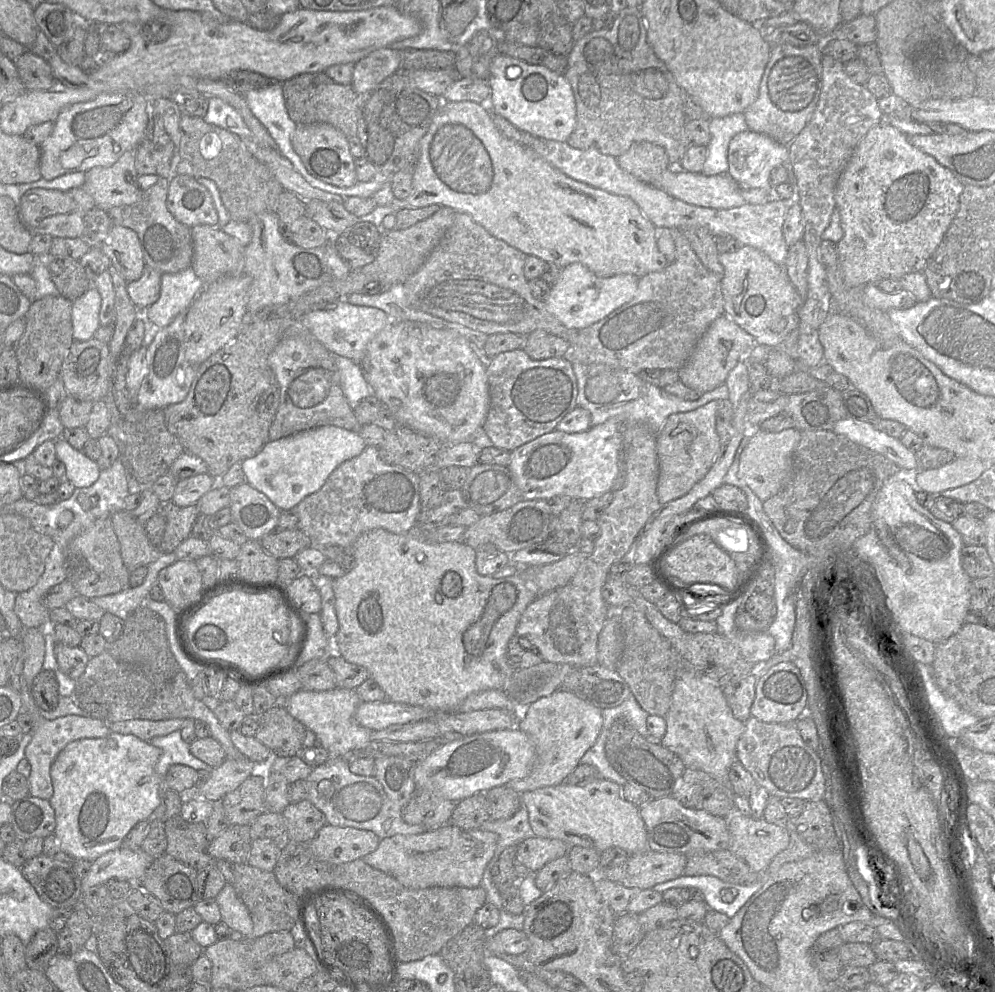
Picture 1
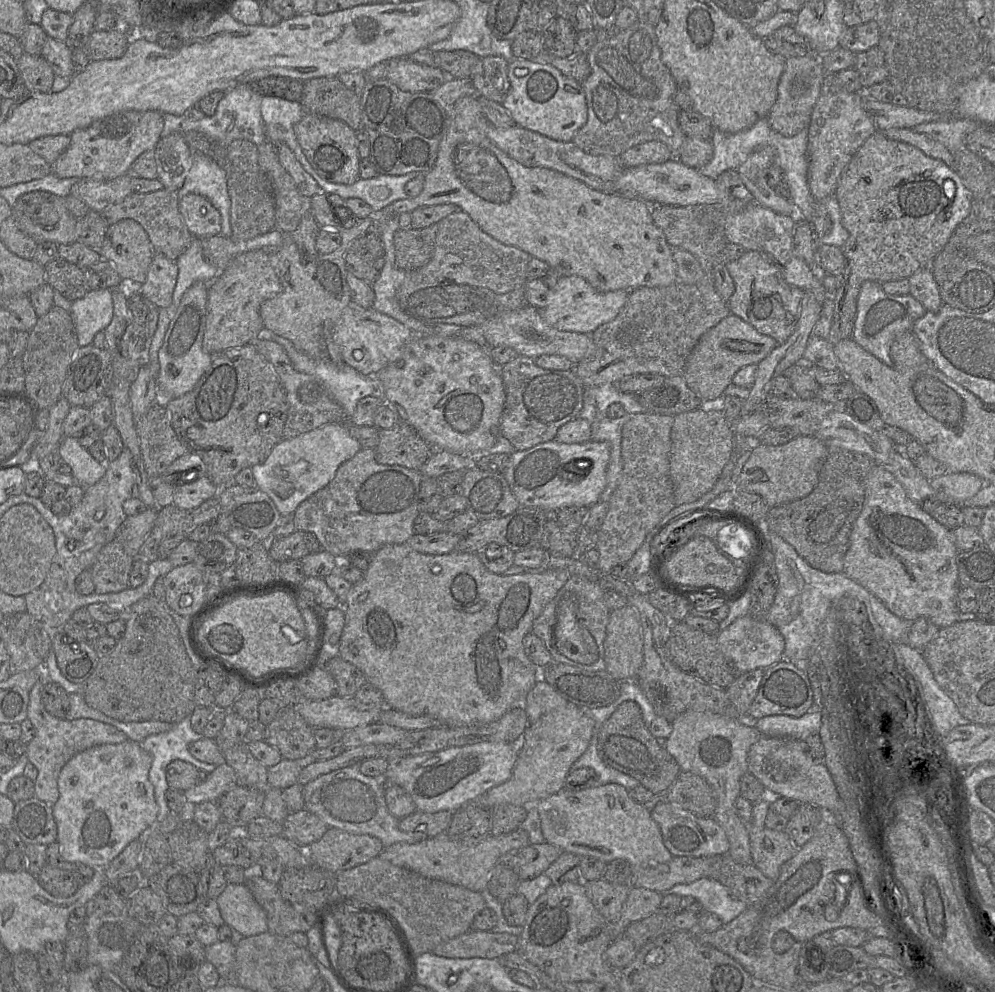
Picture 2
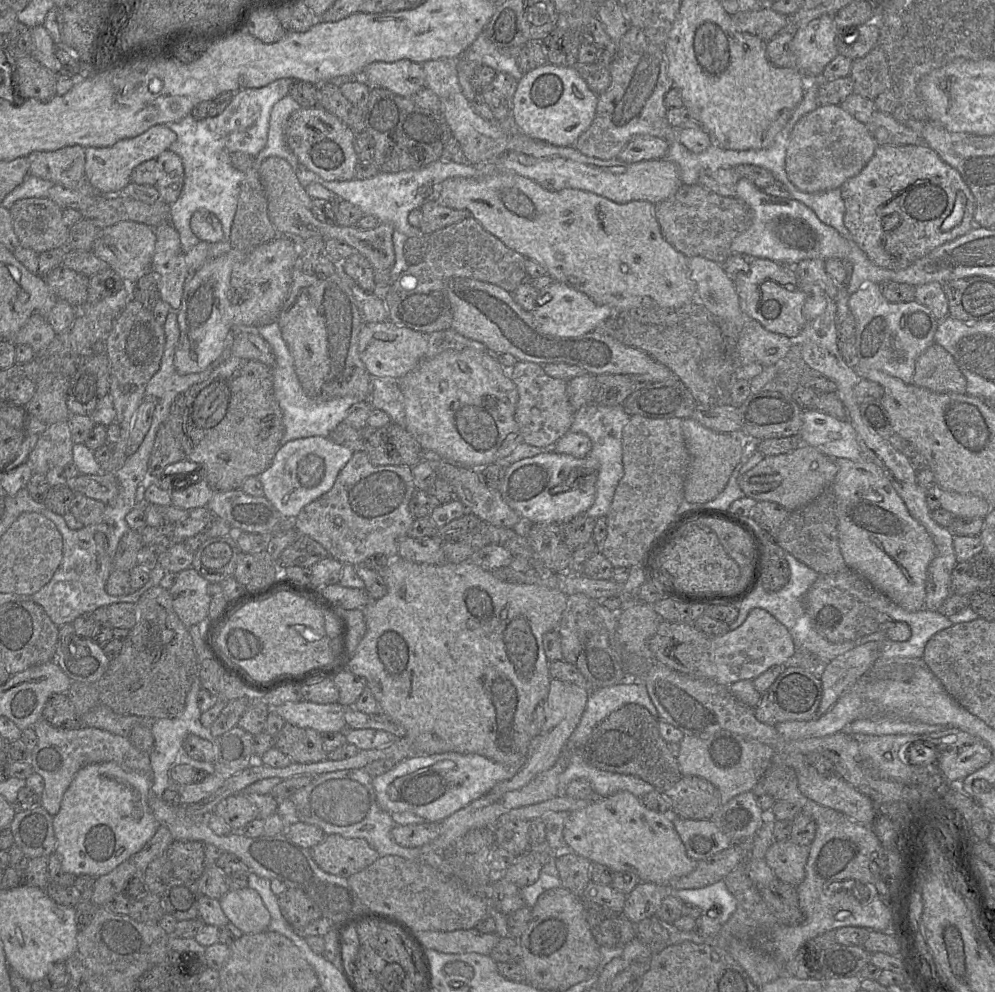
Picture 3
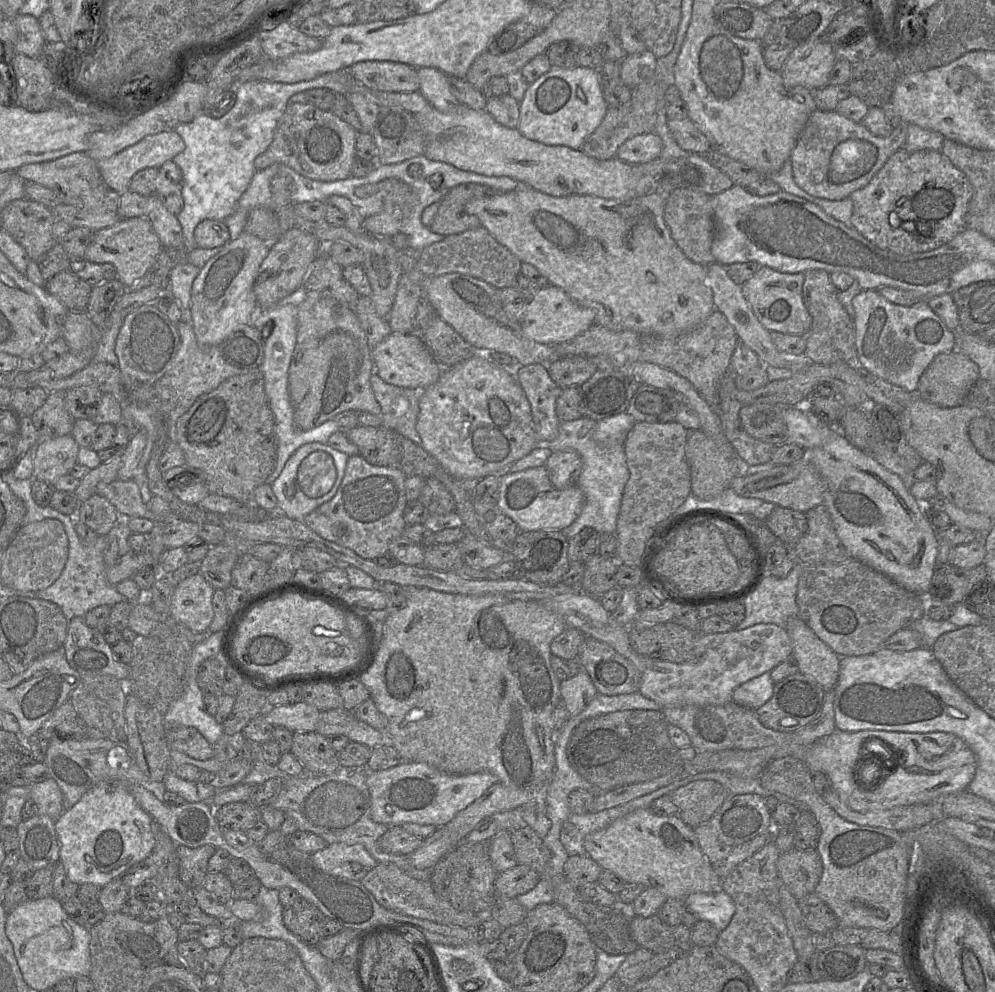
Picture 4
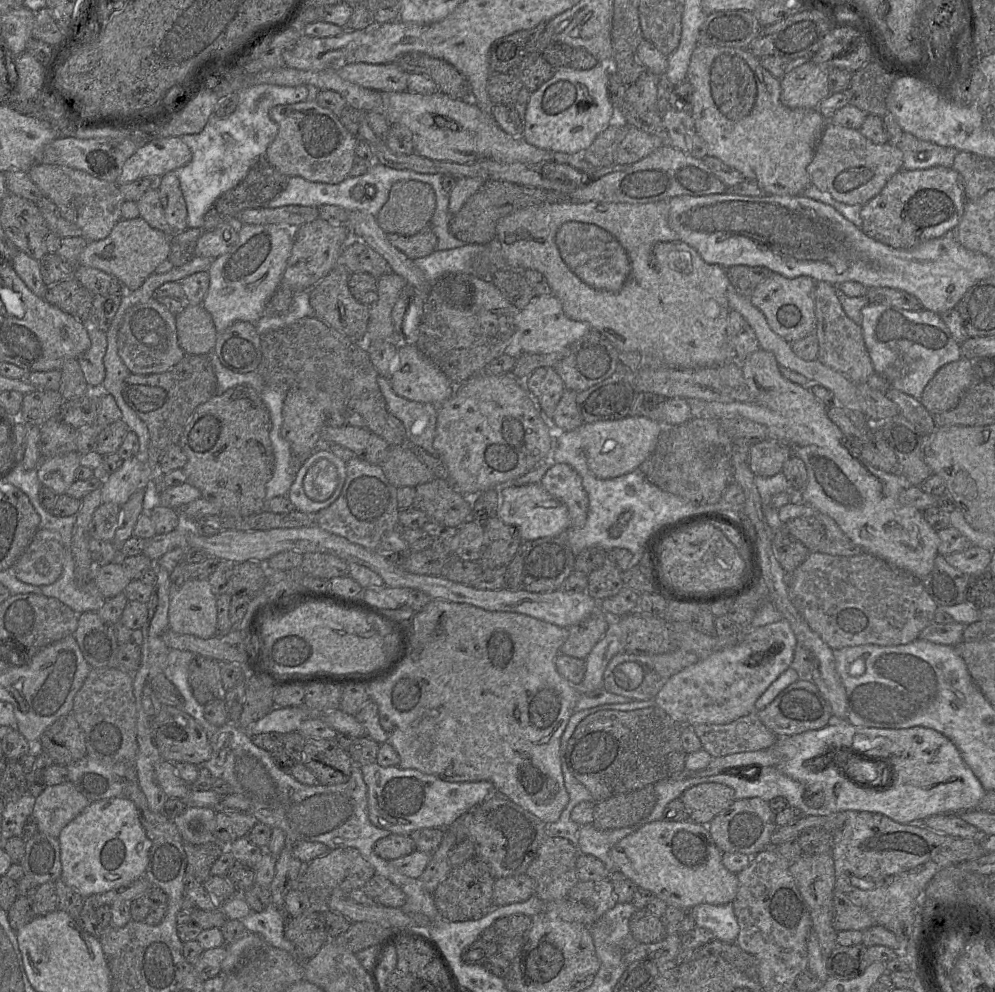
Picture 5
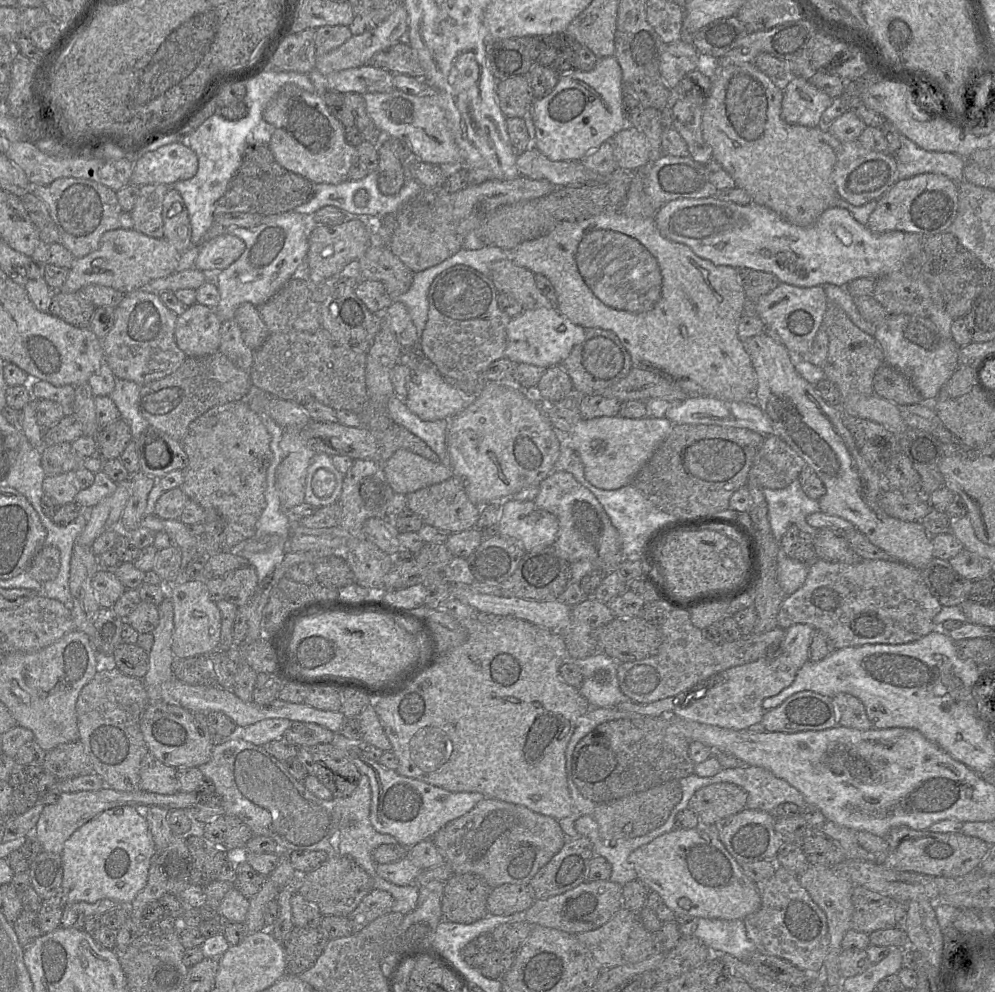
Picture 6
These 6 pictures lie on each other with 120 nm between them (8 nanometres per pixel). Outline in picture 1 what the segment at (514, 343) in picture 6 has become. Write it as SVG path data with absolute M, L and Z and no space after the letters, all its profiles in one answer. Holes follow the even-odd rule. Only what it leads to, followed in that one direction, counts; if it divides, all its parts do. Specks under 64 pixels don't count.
M581 263L565 267L559 279L551 287L546 309L564 326L571 330L581 330L629 302L636 294L639 277L632 274L619 274L607 278L596 276Z

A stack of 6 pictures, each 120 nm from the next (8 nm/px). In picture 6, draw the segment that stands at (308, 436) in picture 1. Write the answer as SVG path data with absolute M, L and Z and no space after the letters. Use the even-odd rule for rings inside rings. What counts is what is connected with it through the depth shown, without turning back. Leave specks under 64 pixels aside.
M316 453L307 469L304 502L315 508L336 503L344 478L345 474L335 468L330 455Z

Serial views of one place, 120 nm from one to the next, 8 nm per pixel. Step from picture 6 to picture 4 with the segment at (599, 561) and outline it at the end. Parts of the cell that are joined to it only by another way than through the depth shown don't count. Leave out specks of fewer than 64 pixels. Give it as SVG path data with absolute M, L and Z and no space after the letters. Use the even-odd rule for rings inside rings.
M552 452L545 467L552 485L557 489L566 489L577 484L583 461L576 452Z

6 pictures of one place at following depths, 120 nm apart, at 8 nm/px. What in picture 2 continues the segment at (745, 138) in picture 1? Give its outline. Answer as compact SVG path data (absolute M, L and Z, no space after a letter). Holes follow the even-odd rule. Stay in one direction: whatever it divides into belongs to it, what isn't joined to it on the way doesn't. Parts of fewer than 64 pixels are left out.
M760 146L737 169L740 179L754 198L754 202L779 214L790 216L795 223L805 220L792 200L780 196L767 183L767 171L775 165L775 151L771 146Z

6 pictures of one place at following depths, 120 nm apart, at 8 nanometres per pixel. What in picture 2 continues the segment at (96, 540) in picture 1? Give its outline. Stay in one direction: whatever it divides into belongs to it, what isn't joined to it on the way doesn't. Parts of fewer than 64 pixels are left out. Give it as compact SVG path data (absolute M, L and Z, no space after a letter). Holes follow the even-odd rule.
M116 539L104 545L90 566L94 593L107 594L127 589L133 560Z

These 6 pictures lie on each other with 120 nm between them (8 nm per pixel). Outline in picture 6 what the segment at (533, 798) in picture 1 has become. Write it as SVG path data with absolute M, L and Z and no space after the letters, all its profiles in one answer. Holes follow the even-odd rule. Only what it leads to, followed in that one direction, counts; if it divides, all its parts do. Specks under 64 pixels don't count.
M698 825L689 830L678 829L662 834L629 855L629 862L637 874L637 880L659 894L663 903L677 915L696 918L744 920L761 906L761 896L756 883L748 878L741 865L728 852L719 839L715 825Z

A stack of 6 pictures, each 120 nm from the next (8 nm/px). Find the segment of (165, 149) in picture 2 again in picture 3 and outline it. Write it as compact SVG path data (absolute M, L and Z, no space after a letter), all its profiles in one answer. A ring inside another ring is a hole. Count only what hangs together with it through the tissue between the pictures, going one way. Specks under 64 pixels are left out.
M170 149L156 158L156 183L159 199L173 204L184 185L184 167L181 158Z

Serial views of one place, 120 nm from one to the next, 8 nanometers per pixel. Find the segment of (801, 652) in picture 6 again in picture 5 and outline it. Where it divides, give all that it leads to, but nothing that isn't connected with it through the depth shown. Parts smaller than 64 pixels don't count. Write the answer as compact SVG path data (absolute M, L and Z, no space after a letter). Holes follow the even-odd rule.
M784 619L740 630L738 643L716 651L670 677L653 699L653 703L682 727L728 724L757 712L756 701L790 668L798 642L791 626Z

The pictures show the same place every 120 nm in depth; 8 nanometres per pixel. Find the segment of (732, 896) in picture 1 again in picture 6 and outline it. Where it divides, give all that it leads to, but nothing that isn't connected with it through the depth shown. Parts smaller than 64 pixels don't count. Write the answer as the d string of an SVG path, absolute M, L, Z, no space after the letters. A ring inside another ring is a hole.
M699 918L694 937L701 940L713 954L729 954L749 963L757 948L749 940L743 920Z

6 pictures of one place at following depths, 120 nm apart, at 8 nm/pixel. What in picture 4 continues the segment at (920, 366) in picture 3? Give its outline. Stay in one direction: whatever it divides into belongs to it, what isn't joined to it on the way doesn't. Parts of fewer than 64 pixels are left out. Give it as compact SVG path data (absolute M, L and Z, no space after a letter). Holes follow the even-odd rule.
M956 351L940 353L921 374L916 395L940 407L955 407L963 404L965 395L978 379L978 366L968 356Z

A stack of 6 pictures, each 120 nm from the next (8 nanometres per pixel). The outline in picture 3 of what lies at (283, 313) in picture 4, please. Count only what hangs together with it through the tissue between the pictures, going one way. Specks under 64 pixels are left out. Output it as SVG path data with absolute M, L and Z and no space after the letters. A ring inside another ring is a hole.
M274 321L261 326L257 328L257 332L268 342L275 356L275 362L272 366L272 376L275 397L283 414L284 436L282 444L291 440L312 436L329 437L330 433L345 420L348 409L353 404L359 402L359 398L344 396L323 401L310 398L300 384L293 357L282 337L278 322Z

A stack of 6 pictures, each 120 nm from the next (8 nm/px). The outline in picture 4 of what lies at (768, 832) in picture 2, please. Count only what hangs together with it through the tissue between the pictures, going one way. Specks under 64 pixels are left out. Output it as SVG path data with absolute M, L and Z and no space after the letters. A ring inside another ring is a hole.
M793 848L780 854L777 870L784 886L800 900L813 895L823 872L823 864L816 849Z

